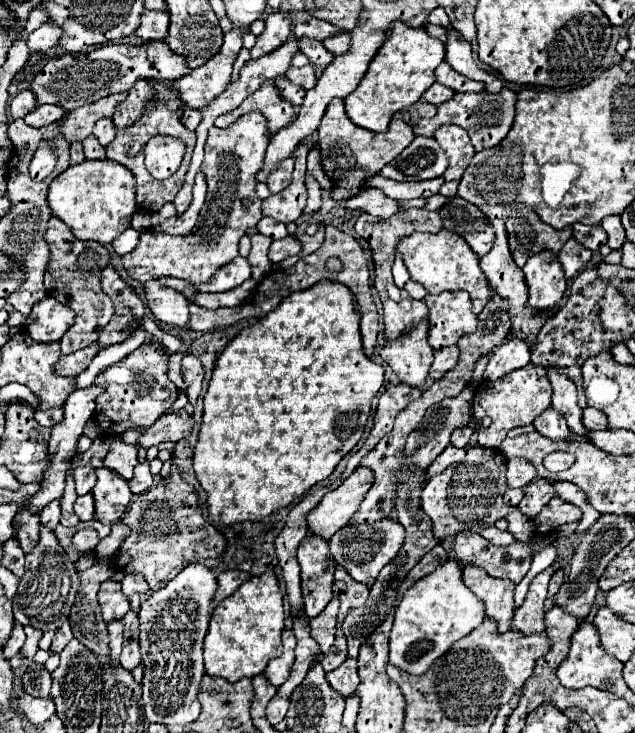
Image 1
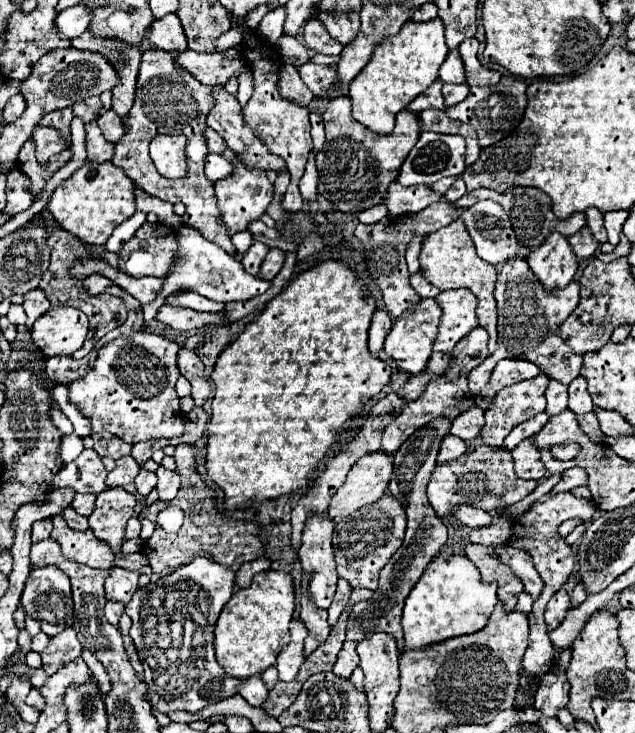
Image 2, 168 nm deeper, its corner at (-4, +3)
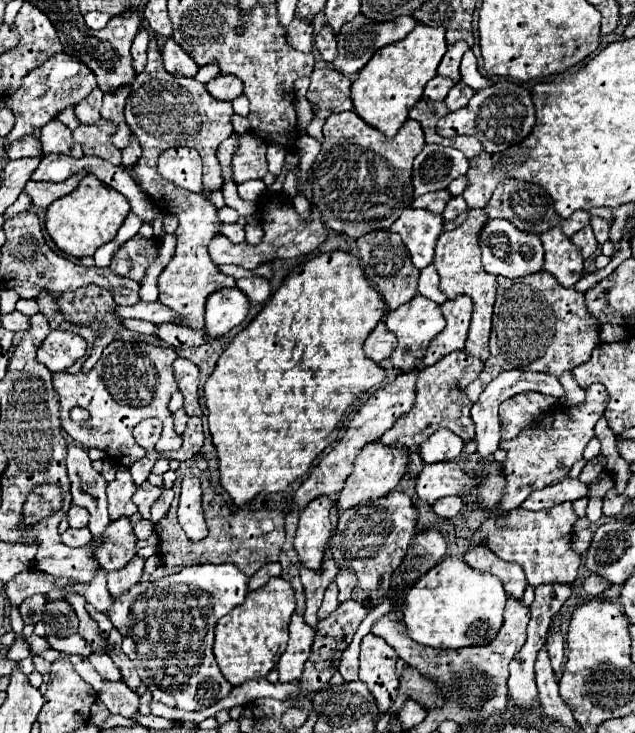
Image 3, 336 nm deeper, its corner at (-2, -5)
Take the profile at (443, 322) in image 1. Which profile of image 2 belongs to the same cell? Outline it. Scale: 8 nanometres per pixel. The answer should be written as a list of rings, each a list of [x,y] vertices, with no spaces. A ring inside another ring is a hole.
[[[466,288],[440,292],[434,300],[442,308],[440,332],[434,342],[434,350],[448,354],[470,330],[478,326],[478,318],[474,312],[478,302],[476,296]]]

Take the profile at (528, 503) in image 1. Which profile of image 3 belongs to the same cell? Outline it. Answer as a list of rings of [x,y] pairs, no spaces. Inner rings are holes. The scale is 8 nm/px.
[[[598,454],[596,458],[592,458],[592,460],[584,466],[584,470],[580,472],[578,480],[590,486],[590,484],[592,484],[592,480],[594,480],[594,478],[598,478],[598,476],[604,472],[604,468],[606,468],[606,456]]]

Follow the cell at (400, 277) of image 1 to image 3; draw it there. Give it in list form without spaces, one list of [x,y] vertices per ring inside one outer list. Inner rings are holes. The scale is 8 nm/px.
[[[404,210],[402,216],[392,224],[392,232],[398,232],[410,250],[416,268],[426,268],[434,258],[434,246],[442,232],[442,214],[428,210]]]

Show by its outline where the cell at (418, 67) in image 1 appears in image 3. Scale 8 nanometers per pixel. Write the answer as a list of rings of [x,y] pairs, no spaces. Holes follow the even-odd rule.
[[[418,24],[404,40],[380,48],[370,58],[370,62],[358,72],[358,78],[352,82],[352,102],[354,102],[356,114],[364,122],[368,122],[370,126],[378,128],[386,138],[394,138],[396,136],[396,132],[400,130],[400,126],[408,120],[410,108],[422,98],[422,92],[424,92],[426,82],[436,76],[436,68],[438,68],[438,64],[440,64],[440,60],[442,60],[442,56],[446,52],[444,32],[446,30],[442,30],[442,28],[432,28],[432,26]]]

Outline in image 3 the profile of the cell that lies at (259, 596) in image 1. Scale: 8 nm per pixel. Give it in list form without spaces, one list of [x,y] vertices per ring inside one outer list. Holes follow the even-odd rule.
[[[270,578],[270,582],[254,592],[250,592],[238,608],[230,610],[216,626],[214,656],[224,678],[238,686],[244,680],[266,676],[286,650],[288,642],[288,622],[296,608],[294,590],[284,578]]]

